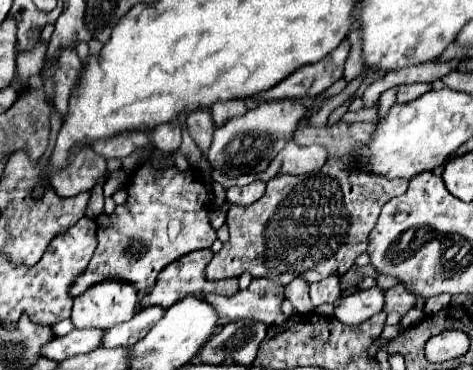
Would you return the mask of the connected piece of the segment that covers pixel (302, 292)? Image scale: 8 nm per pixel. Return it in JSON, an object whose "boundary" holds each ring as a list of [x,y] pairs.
{"boundary":[[[292,279],[290,285],[286,285],[286,297],[292,301],[294,309],[300,313],[312,313],[314,307],[310,303],[310,295],[308,295],[310,283],[306,279]]]}

